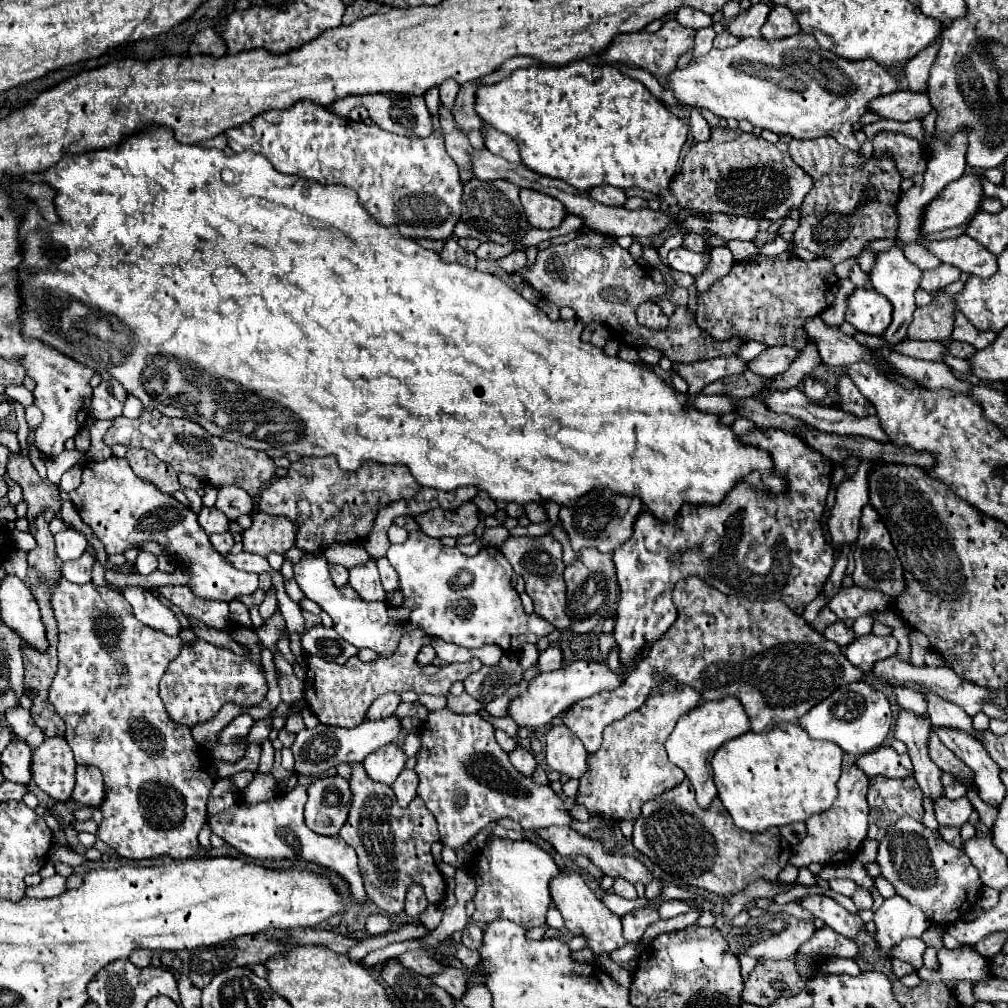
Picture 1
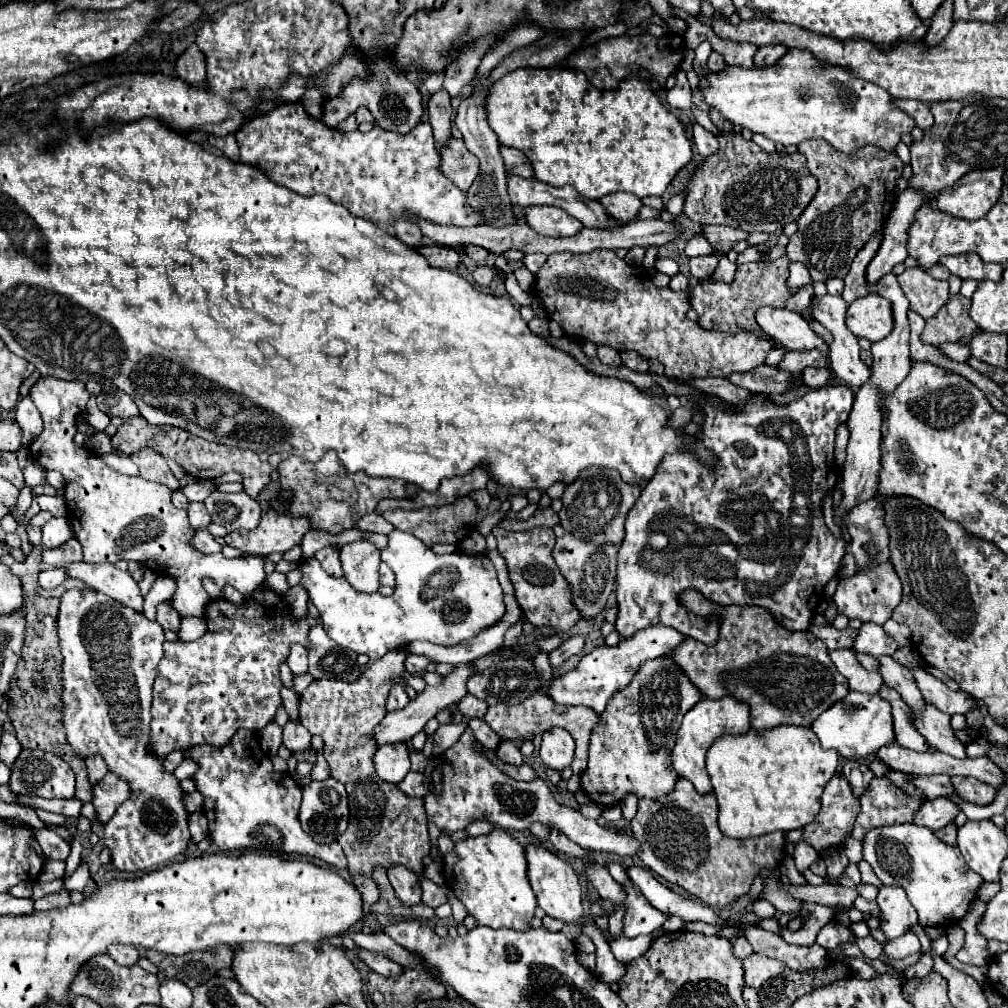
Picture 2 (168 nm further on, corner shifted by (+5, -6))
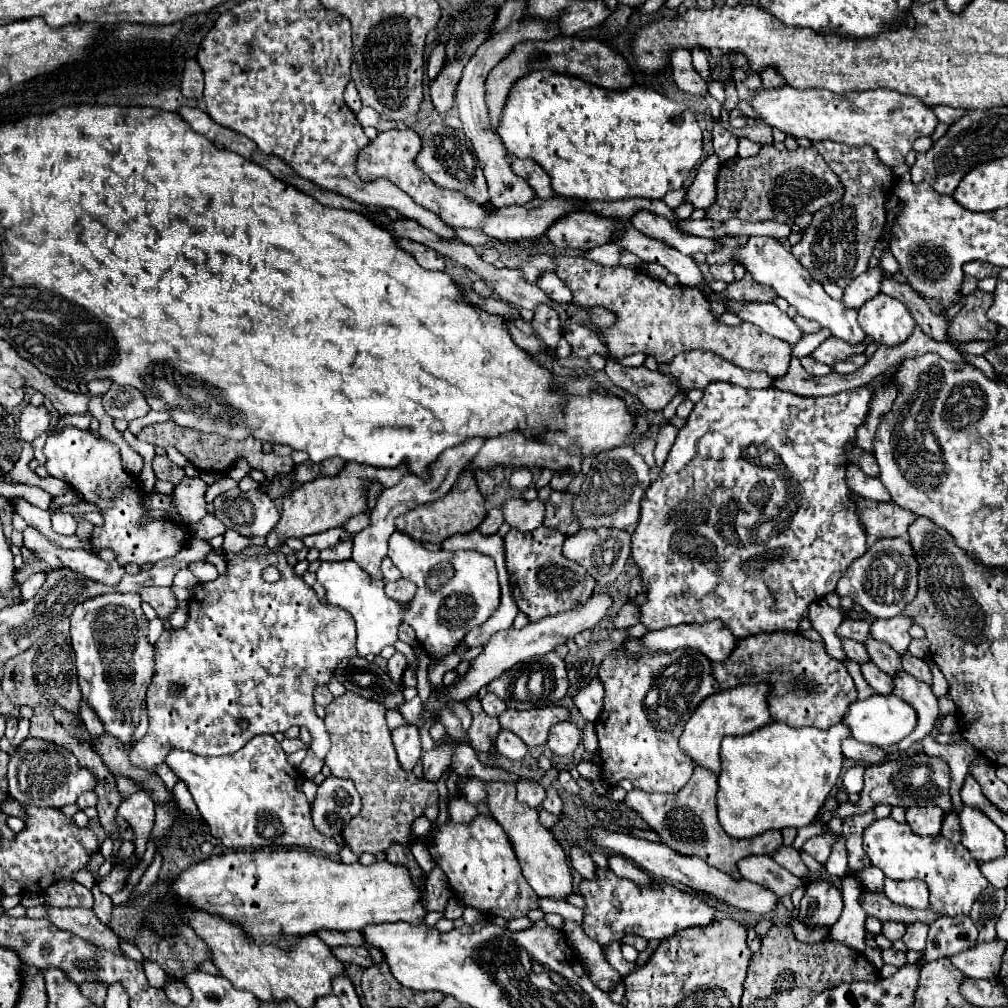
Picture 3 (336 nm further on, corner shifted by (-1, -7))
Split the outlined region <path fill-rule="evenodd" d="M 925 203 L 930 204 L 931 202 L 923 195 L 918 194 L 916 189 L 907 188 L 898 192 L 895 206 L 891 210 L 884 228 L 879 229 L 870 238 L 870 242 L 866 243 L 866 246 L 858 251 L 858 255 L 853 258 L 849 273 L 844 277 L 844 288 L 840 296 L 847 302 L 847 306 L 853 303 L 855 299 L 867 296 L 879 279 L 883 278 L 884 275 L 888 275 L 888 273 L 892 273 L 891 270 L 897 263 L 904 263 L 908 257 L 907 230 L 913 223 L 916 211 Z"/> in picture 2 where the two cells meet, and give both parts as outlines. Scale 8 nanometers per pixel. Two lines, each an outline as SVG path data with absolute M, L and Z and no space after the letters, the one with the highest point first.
M913 188L898 192L895 206L884 226L884 239L875 257L866 267L865 280L869 288L875 286L884 275L892 273L897 263L907 259L907 230L913 223L915 213L923 204L930 200Z
M884 228L870 238L870 242L862 250L858 251L858 255L853 258L853 264L847 276L844 277L844 288L840 295L847 306L853 303L855 299L867 296L871 288L867 285L865 280L866 267L869 262L875 257L876 252L879 250L880 244L884 239Z

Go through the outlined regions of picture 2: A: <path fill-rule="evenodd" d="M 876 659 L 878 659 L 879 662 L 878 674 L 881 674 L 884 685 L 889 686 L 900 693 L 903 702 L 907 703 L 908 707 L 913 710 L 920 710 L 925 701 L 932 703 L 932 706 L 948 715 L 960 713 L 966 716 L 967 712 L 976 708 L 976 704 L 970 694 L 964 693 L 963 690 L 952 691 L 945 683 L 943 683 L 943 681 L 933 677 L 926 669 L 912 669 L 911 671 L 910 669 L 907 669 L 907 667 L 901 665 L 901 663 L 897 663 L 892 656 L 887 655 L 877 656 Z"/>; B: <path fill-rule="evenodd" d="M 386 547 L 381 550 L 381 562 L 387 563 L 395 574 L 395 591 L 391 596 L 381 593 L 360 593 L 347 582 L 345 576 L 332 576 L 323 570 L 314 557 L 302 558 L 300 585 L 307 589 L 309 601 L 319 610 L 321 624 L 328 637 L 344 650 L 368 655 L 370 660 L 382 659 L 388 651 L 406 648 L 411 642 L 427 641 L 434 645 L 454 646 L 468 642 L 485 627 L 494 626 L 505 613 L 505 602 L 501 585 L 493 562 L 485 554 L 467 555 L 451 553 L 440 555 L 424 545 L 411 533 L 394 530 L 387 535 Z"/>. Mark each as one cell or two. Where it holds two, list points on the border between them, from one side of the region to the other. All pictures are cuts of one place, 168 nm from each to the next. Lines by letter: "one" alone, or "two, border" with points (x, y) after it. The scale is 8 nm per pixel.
A: two, border (912, 671), (915, 685), (925, 700)
B: one

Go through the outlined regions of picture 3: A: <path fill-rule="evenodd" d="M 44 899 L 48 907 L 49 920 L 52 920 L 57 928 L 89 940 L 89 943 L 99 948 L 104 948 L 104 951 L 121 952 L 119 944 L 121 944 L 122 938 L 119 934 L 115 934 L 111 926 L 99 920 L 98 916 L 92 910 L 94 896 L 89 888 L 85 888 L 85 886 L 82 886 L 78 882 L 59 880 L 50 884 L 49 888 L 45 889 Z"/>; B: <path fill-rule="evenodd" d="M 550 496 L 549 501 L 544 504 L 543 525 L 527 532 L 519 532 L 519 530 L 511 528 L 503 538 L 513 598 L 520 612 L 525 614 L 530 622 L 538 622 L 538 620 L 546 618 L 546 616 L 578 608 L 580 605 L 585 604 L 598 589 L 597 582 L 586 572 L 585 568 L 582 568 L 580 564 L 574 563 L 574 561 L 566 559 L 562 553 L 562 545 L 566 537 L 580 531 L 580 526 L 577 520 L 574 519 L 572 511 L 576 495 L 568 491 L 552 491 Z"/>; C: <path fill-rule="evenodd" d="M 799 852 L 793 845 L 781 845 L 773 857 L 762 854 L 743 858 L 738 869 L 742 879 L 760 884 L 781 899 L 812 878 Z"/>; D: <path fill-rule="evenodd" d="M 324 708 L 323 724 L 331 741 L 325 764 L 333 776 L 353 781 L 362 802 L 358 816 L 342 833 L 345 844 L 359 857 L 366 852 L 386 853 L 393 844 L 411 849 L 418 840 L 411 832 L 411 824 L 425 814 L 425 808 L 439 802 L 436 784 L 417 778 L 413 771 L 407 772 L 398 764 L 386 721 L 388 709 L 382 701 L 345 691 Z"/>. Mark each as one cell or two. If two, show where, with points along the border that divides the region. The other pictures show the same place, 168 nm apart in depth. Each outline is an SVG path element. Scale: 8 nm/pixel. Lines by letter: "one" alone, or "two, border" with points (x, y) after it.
A: two, border (48, 907), (82, 906), (91, 908)
B: two, border (541, 525), (561, 531), (566, 536)
C: two, border (771, 857), (787, 869), (803, 881)
D: one

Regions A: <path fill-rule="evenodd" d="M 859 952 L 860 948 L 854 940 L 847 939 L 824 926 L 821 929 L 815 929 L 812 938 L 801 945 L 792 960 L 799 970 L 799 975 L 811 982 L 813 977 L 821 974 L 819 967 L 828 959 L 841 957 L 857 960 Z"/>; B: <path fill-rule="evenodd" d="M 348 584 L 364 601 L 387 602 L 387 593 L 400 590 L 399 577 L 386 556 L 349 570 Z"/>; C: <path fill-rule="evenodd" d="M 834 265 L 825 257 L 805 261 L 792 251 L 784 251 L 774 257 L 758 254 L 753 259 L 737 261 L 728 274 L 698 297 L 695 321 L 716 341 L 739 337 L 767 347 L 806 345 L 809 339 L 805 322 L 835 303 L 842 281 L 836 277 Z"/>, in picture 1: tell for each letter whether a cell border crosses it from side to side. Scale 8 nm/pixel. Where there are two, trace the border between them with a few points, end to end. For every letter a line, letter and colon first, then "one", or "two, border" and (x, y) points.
A: one
B: two, border (376, 561), (375, 564), (381, 587), (386, 593)
C: one

